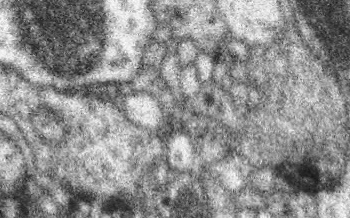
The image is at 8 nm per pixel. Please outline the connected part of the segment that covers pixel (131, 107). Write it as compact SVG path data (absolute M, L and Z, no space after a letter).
M154 91L131 93L124 96L122 110L126 118L135 125L161 132L169 121L162 108L163 101L154 97Z

